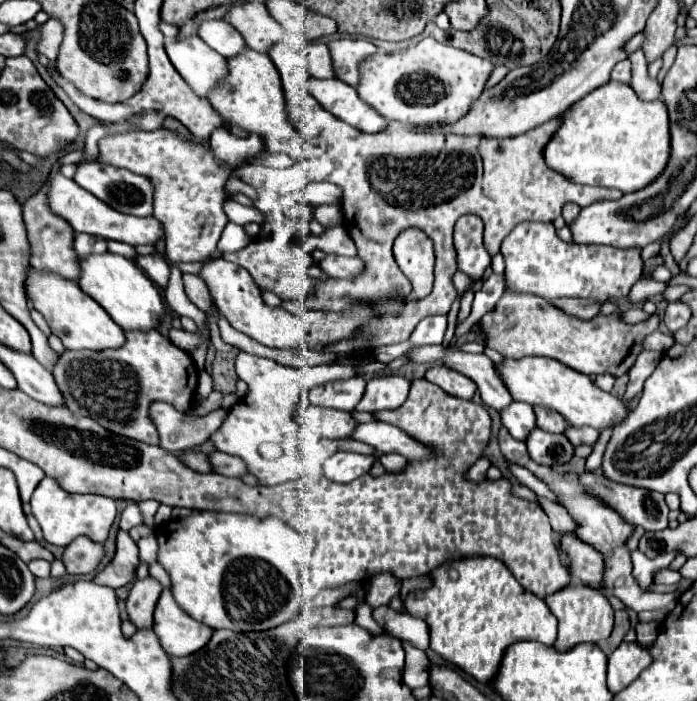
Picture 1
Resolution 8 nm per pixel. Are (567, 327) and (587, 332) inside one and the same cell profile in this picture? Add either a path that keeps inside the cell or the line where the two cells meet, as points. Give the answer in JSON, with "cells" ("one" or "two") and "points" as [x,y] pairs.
{"cells":"one","points":[[575,335]]}

